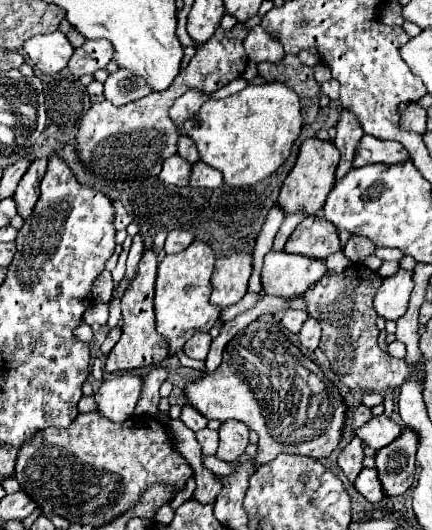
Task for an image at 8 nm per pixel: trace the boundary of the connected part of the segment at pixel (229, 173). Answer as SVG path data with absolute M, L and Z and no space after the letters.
M267 82L261 86L249 84L239 94L223 100L207 100L183 128L193 138L201 160L217 168L225 184L249 186L271 176L289 158L301 126L299 96L281 82Z

